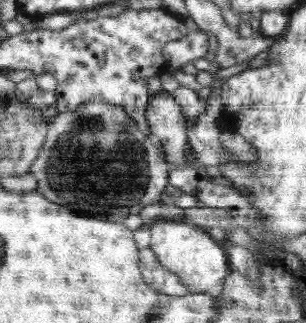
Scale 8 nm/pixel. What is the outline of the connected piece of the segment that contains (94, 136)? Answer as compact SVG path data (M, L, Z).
M99 100L83 104L74 112L59 110L59 114L48 123L43 148L31 164L30 173L37 180L37 192L47 200L65 206L75 214L123 223L127 216L139 214L143 206L161 201L170 170L161 150L139 130L138 124L123 108Z

